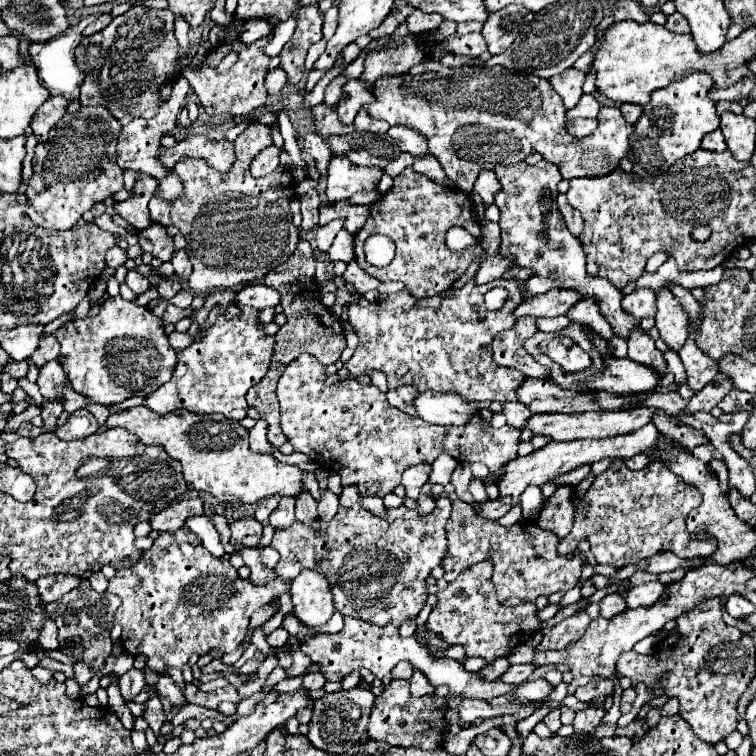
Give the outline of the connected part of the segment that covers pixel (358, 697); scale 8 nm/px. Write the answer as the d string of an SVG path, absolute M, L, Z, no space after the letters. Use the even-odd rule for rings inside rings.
M350 688L340 690L334 694L324 694L320 700L314 702L314 714L308 724L308 740L314 748L324 750L328 754L344 754L354 744L358 744L364 738L366 732L366 720L370 718L370 708L374 702L374 694L368 688Z

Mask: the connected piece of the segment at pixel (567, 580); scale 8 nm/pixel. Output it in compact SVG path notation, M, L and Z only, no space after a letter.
M462 500L452 502L452 516L446 524L446 534L448 534L448 548L446 548L446 560L442 562L444 568L444 578L452 582L460 572L464 572L468 566L480 562L480 560L492 560L494 562L494 572L492 572L492 582L498 592L498 600L506 606L514 606L522 600L534 602L538 596L552 596L556 592L568 592L580 582L580 566L582 558L560 558L556 548L558 548L558 538L534 522L524 522L524 524L512 524L512 526L500 526L496 520L486 520L474 512L474 508Z

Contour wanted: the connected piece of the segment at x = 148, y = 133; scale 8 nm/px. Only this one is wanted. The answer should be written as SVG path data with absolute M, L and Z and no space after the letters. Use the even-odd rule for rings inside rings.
M180 76L178 84L174 84L172 98L166 104L162 104L160 112L154 118L150 118L150 120L138 118L138 120L132 120L128 126L122 128L122 132L120 132L120 144L118 144L118 166L122 170L144 172L144 174L148 174L148 176L152 176L156 180L162 180L162 178L166 178L170 174L170 168L166 168L158 160L160 158L160 146L162 146L160 140L162 140L162 136L172 134L176 130L176 126L178 126L178 114L180 114L180 110L186 104L188 90L190 90L190 86L186 84L186 78Z

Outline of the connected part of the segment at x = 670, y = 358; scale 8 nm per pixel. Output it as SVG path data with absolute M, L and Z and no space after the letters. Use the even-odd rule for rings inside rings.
M668 350L664 353L664 358L666 360L666 369L674 375L675 383L678 384L677 392L682 398L689 401L694 396L694 392L688 388L687 374L678 353Z

